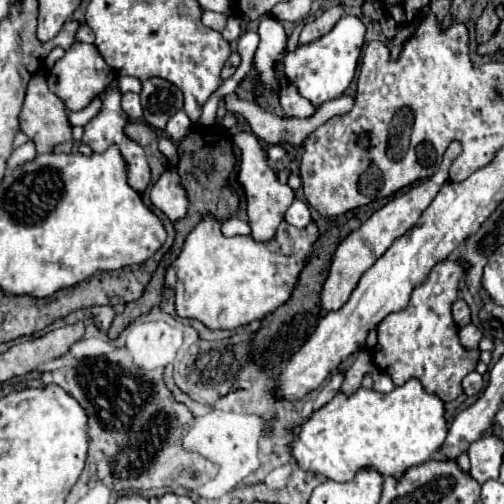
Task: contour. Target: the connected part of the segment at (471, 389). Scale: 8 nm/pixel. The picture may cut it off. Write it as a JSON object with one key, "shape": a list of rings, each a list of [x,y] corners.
{"shape":[[[470,372],[470,374],[462,380],[462,388],[464,388],[464,394],[466,394],[466,396],[480,394],[480,392],[482,392],[482,386],[484,386],[484,378],[482,378],[478,372]]]}

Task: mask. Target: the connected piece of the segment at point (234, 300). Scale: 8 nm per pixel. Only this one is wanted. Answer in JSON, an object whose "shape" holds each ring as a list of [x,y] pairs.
{"shape":[[[206,216],[188,234],[180,256],[166,270],[166,288],[174,290],[180,318],[200,320],[210,330],[236,330],[264,318],[290,298],[306,256],[318,238],[318,228],[314,222],[302,230],[282,222],[274,238],[260,244],[252,236],[226,238],[220,226],[222,222]]]}

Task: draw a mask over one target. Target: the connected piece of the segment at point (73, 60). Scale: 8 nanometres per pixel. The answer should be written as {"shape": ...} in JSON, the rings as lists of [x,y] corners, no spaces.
{"shape":[[[76,42],[76,44],[64,54],[64,58],[60,58],[60,60],[52,66],[46,82],[48,82],[48,88],[64,102],[66,110],[74,112],[74,110],[86,108],[96,96],[100,96],[100,94],[104,92],[104,88],[112,82],[114,76],[116,76],[114,70],[104,62],[104,58],[100,56],[100,52],[98,52],[98,48],[96,48],[94,44]]]}

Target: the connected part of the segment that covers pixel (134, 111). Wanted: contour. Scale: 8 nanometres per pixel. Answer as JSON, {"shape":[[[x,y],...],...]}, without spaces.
{"shape":[[[132,92],[124,94],[122,96],[122,108],[132,120],[142,118],[142,106],[140,106],[140,96],[138,94],[132,94]]]}

